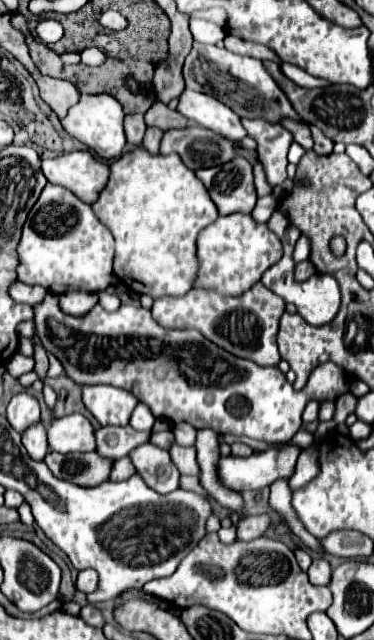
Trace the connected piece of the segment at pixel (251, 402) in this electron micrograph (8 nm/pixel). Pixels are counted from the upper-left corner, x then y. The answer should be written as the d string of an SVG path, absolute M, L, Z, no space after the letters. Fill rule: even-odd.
M47 294L45 300L35 306L35 326L37 336L47 352L51 352L61 364L65 374L81 384L111 384L121 386L137 396L139 402L147 404L155 418L165 418L171 422L187 422L193 428L211 428L219 436L235 434L247 436L261 442L289 442L301 428L301 414L310 400L335 400L338 394L350 386L344 370L333 362L321 364L311 372L309 382L303 390L295 390L279 368L263 368L251 360L237 358L217 344L209 342L197 330L177 330L159 326L151 310L141 306L121 306L117 312L105 312L101 306L95 306L89 314L77 318L67 316L59 308L59 296ZM157 368L165 368L163 376L157 376Z

